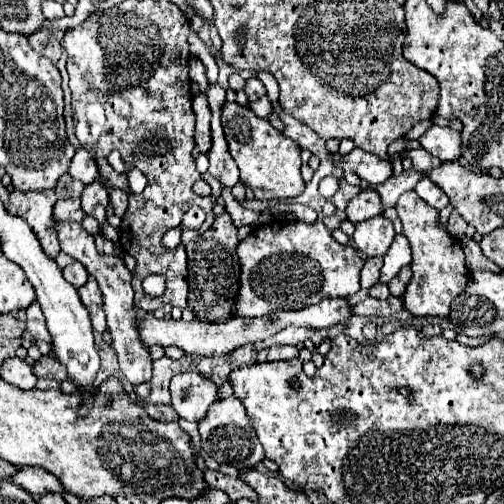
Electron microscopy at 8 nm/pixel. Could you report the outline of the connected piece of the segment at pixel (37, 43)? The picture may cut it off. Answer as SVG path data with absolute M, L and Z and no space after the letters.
M40 29L30 35L30 47L36 53L48 57L52 63L58 63L62 55L62 47L60 47L62 37L64 37L64 31L60 29Z

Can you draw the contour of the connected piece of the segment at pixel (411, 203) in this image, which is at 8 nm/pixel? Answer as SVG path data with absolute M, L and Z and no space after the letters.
M408 191L400 195L396 203L398 217L404 225L404 235L410 241L412 247L412 279L404 293L404 307L416 317L424 315L436 315L436 317L448 317L450 315L450 303L454 297L458 297L466 283L468 283L468 269L464 263L464 251L456 237L452 237L440 223L440 211L434 207L428 207L424 199L420 199L414 191Z

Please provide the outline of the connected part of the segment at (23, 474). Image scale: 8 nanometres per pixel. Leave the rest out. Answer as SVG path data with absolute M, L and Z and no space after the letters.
M20 467L20 471L10 479L14 485L22 485L32 495L48 495L48 493L60 493L64 495L64 487L58 483L58 479L44 471L42 467Z

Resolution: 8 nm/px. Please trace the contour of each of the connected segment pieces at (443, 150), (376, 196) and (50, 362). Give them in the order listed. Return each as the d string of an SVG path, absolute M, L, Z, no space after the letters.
M432 125L422 137L420 137L420 145L432 153L434 157L446 161L456 161L460 159L460 151L462 151L462 143L460 143L460 131L454 131L450 127L438 127Z
M364 189L362 193L358 193L346 207L348 219L352 223L360 223L366 219L372 219L376 215L382 213L382 199L380 193L374 189Z
M42 355L34 363L34 375L46 377L46 379L56 379L56 381L64 381L68 377L64 371L64 365L54 355Z

